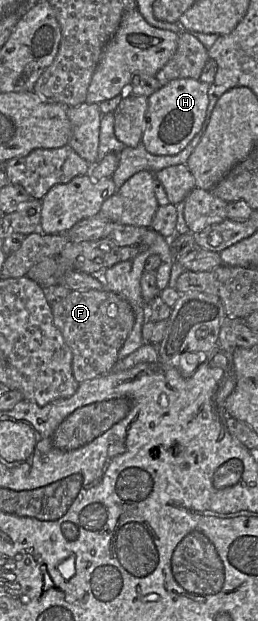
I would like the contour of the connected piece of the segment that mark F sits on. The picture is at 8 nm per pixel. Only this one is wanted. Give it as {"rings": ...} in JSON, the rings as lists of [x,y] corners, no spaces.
{"rings":[[[107,290],[71,291],[51,307],[53,323],[72,351],[72,374],[80,384],[113,371],[135,315],[129,303]]]}

